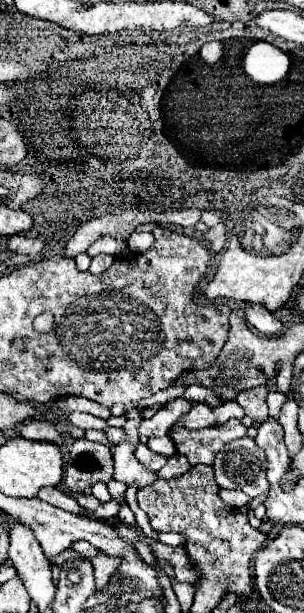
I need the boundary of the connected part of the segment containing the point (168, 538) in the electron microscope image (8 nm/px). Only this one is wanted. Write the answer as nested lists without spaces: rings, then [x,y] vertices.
[[[158,532],[158,540],[159,542],[162,542],[170,546],[180,546],[185,543],[186,538],[182,534],[178,534],[178,533]]]

